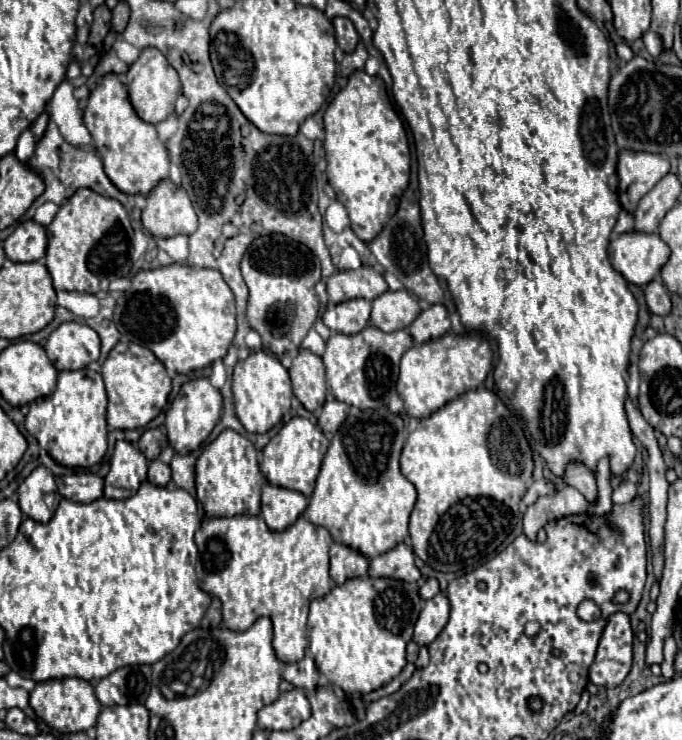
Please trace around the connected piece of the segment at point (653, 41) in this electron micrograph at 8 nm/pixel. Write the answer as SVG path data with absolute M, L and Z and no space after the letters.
M647 31L645 35L643 35L643 43L645 43L645 47L647 47L647 51L653 55L653 57L659 57L665 49L663 49L663 39L661 39L661 35L657 35L657 33L653 33L653 31Z

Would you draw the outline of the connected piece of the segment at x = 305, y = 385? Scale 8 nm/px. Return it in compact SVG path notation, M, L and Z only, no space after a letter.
M299 351L289 369L293 395L307 411L317 411L325 403L325 367L321 357L311 351Z

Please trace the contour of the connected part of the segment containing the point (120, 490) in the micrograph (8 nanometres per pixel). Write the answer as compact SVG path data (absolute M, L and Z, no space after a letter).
M117 441L111 469L105 477L105 499L127 499L147 479L147 459L127 441Z

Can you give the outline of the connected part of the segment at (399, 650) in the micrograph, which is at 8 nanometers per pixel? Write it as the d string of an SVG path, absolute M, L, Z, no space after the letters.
M349 579L347 583L335 587L325 597L311 601L309 605L309 651L315 659L319 673L331 681L335 687L341 687L345 693L371 693L387 685L397 677L405 661L405 647L413 637L413 627L423 607L423 599L417 593L417 583L405 583L397 579Z

